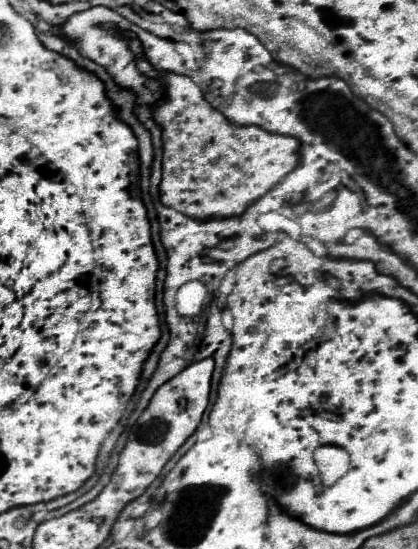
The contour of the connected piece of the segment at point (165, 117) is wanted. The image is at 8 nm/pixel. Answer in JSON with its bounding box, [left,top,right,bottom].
[116,31,300,221]

